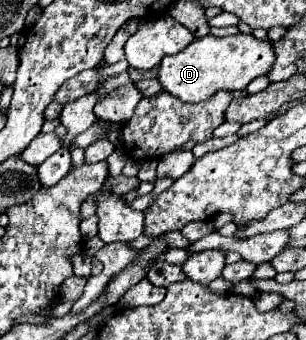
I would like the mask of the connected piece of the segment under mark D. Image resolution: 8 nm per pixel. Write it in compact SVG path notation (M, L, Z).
M236 33L230 37L206 35L202 39L194 39L180 53L164 57L158 67L158 81L162 83L164 91L168 91L176 99L198 103L212 97L220 89L246 89L252 79L266 75L272 69L274 59L274 47L268 39L260 41L254 35L244 33Z

